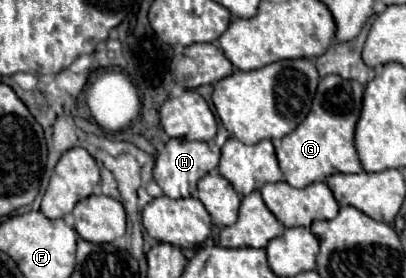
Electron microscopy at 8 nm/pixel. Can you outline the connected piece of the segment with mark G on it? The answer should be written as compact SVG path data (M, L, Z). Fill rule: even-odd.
M341 76L321 78L309 116L289 136L285 136L277 142L277 160L279 160L279 168L283 172L283 180L287 184L291 184L293 188L305 188L313 182L323 182L333 172L361 172L363 170L361 162L357 158L355 142L353 142L355 126L357 126L357 120L359 120L359 114L361 114L363 90L365 88L357 80L345 80Z

